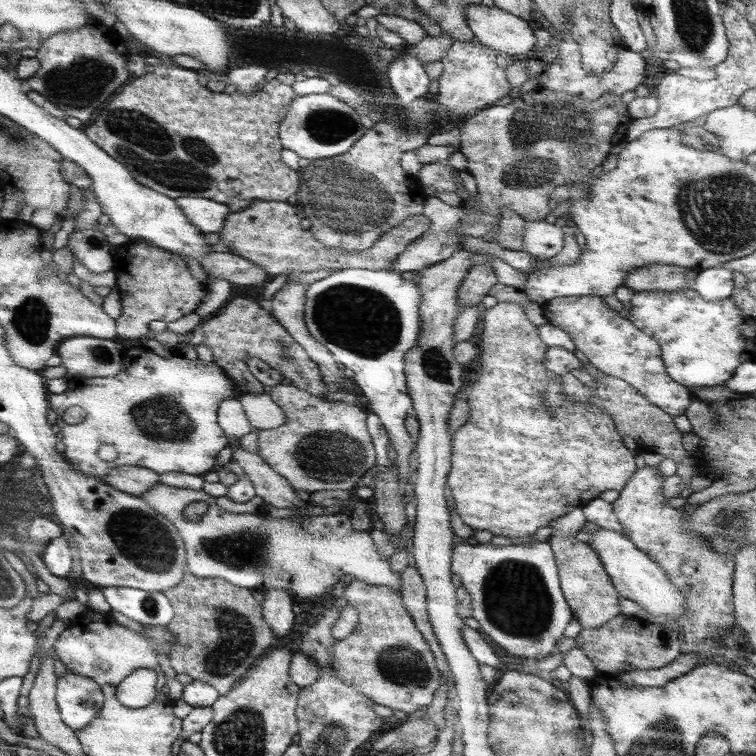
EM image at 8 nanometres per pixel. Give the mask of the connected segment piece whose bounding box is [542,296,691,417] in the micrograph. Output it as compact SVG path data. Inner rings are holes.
M603 297L553 298L542 304L547 322L568 332L576 353L607 376L618 378L632 386L654 406L670 417L684 415L691 403L690 389L675 382L666 373L660 344L649 334L636 328L630 319L608 306Z

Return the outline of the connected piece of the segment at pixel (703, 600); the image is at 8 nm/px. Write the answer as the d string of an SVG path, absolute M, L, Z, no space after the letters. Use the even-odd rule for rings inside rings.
M645 465L636 469L630 482L620 492L620 497L612 506L623 532L643 550L667 574L668 580L676 586L685 598L683 617L676 620L682 628L682 653L676 660L659 669L635 670L620 674L616 683L628 688L661 687L673 678L688 673L700 662L706 660L698 645L711 639L714 645L722 646L724 636L738 627L733 613L733 570L735 559L732 555L717 553L709 540L687 529L687 513L683 508L666 504L662 494L664 477L660 476L657 466Z

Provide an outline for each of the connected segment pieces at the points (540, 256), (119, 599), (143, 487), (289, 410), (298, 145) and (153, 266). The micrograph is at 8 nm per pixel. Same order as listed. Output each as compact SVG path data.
M545 219L525 220L522 242L520 251L527 252L535 260L545 263L561 251L561 228L546 222Z
M108 587L101 589L111 611L116 610L126 618L144 627L166 627L174 616L174 609L163 592L149 593L136 587Z
M140 466L113 468L101 480L115 490L136 497L140 497L140 495L150 491L152 487L160 485L160 475L157 472Z
M285 382L272 387L269 396L284 410L286 423L276 429L256 430L257 453L298 491L355 491L360 479L376 464L375 448L367 430L367 411L355 403L314 397Z
M312 94L312 100L306 100L306 96L296 95L285 117L280 121L279 141L282 149L296 153L300 159L324 159L351 150L366 130L358 113L334 95Z
M130 240L115 250L114 266L122 304L121 315L115 320L118 340L136 340L149 334L149 324L154 320L174 322L185 314L195 312L203 301L208 285L198 282L188 268L186 261L176 254L157 246Z

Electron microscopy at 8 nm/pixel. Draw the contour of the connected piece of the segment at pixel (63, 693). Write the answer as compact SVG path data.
M68 670L57 677L55 699L62 722L74 730L90 724L104 702L100 685L94 679Z

